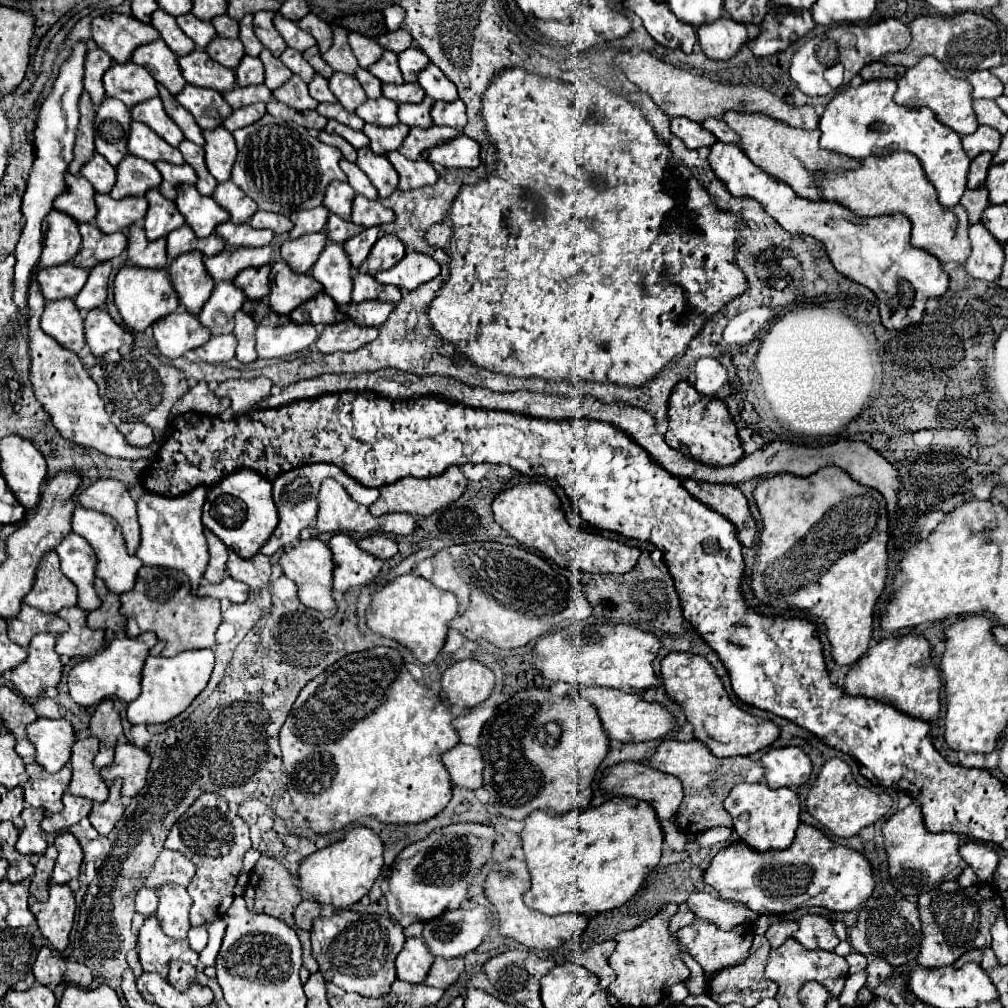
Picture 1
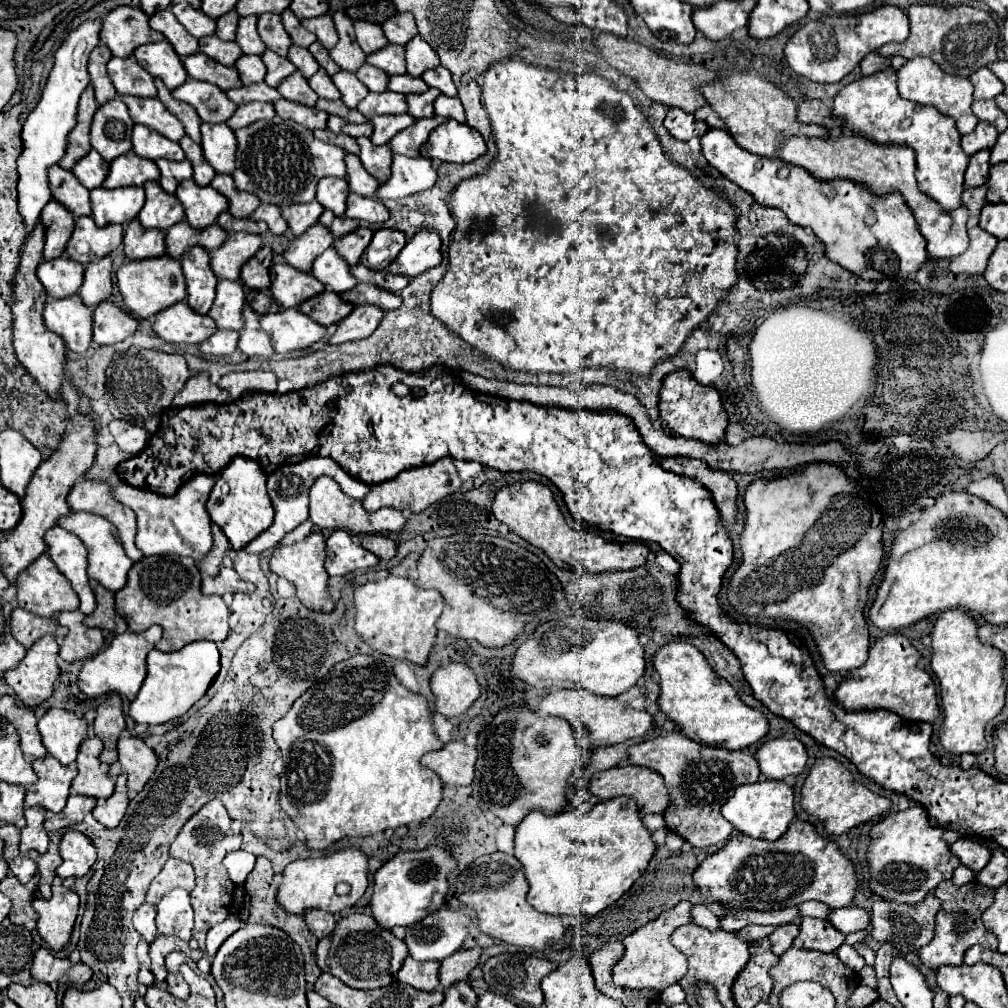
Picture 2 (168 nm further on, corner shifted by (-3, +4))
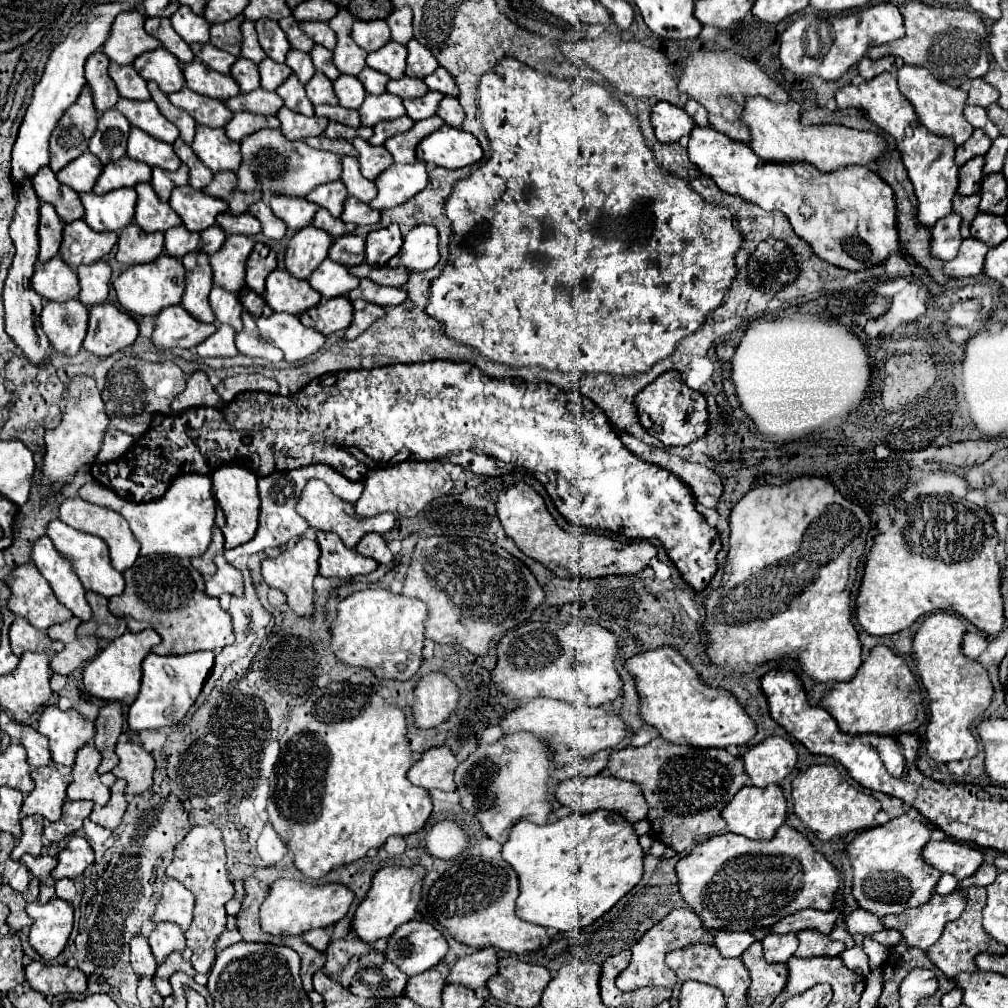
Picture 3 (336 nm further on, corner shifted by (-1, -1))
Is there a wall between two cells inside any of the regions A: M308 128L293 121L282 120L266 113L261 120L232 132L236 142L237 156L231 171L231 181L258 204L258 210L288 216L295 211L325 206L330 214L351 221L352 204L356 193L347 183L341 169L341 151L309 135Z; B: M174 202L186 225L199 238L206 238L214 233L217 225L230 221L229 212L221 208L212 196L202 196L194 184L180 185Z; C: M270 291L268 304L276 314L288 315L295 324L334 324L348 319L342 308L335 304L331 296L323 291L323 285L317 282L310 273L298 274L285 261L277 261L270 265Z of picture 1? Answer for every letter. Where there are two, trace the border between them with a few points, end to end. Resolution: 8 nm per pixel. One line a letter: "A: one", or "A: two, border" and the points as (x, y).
A: two, border (345, 181), (334, 180), (325, 188), (323, 204)
B: one
C: two, border (322, 291), (301, 303), (288, 315)

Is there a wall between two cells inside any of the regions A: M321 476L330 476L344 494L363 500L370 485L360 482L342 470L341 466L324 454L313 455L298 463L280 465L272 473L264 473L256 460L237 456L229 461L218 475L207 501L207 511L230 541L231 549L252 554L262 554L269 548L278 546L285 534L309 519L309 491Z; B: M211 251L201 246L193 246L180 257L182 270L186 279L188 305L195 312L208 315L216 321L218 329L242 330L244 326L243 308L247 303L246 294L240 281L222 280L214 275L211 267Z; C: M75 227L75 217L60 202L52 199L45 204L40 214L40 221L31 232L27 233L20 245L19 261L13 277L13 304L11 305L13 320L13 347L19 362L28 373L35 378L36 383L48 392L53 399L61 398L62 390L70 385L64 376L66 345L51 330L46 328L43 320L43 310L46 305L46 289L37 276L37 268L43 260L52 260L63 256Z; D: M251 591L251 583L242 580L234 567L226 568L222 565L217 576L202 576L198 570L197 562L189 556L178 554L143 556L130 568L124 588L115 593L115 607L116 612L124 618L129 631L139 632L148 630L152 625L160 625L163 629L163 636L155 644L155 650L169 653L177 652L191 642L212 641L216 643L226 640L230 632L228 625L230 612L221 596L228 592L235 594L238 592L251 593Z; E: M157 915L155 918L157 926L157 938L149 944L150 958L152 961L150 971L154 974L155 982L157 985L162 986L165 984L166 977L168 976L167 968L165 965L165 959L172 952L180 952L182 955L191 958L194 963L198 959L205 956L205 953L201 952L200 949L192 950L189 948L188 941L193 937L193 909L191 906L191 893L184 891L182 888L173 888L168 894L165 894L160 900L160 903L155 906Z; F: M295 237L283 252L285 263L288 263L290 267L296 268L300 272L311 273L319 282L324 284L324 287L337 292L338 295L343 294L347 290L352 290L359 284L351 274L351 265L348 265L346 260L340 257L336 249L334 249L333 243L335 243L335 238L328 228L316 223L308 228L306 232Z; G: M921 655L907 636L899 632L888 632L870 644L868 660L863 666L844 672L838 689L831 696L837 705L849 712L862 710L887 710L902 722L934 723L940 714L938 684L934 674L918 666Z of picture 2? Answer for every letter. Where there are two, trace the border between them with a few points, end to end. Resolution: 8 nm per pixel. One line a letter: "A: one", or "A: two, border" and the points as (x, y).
A: two, border (268, 474), (266, 493), (271, 502), (272, 521), (241, 550)
B: two, border (219, 279), (214, 289), (212, 305), (207, 311), (208, 314)
C: two, border (40, 220), (44, 228), (43, 259)
D: two, border (202, 576), (201, 591), (206, 594), (216, 594), (220, 597)
E: two, border (157, 935), (173, 935), (187, 941)
F: two, border (332, 247), (328, 247), (312, 263), (311, 272)
G: one

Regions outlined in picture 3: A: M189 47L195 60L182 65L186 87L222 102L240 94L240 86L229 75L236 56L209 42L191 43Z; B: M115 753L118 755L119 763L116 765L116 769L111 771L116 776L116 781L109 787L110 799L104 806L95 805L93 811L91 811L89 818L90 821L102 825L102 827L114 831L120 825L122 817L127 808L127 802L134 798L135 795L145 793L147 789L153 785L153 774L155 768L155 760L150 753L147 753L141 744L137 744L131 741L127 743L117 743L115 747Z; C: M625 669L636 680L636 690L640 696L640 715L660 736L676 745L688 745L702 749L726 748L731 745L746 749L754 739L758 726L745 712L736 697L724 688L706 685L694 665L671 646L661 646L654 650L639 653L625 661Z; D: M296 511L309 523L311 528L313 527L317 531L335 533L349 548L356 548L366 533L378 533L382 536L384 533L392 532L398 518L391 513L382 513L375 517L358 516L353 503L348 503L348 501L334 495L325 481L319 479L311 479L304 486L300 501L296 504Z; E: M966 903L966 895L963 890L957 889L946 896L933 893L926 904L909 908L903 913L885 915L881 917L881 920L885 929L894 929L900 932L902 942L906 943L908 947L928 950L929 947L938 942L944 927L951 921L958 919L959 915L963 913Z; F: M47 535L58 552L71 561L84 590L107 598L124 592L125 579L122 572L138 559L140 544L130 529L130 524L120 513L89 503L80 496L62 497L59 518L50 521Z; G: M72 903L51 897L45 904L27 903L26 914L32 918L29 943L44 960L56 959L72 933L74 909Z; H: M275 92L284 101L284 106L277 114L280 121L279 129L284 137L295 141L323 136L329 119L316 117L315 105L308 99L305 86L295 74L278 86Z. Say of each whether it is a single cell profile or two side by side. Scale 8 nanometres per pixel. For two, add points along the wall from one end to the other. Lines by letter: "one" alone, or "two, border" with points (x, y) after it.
A: two, border (195, 60), (201, 60), (211, 68), (228, 74)
B: two, border (116, 779), (121, 778), (126, 782), (124, 796), (128, 800)
C: one
D: one
E: one
F: two, border (58, 518), (73, 528), (99, 536), (107, 544), (111, 564), (121, 572)
G: one
H: two, border (284, 106), (308, 116), (314, 114)

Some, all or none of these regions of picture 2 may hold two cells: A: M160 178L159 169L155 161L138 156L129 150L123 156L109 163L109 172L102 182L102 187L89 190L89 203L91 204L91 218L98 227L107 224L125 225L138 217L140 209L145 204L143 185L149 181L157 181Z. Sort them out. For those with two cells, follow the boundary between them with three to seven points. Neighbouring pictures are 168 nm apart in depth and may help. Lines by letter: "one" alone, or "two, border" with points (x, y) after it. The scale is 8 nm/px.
A: two, border (102, 187), (112, 188), (127, 185), (142, 187)

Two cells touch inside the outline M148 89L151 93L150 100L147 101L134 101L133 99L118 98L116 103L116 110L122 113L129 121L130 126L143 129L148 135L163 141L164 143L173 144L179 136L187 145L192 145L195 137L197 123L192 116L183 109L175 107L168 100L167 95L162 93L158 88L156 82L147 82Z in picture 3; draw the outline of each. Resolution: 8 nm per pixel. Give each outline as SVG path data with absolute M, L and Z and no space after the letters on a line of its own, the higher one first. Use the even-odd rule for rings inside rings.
M147 82L147 86L151 93L151 98L154 100L154 104L158 106L159 112L162 113L162 116L166 117L171 124L175 125L175 128L179 130L181 139L183 139L187 145L191 146L197 127L195 119L183 109L172 105L167 95L160 91L156 82Z
M118 98L115 108L126 117L130 126L143 129L154 139L173 144L179 137L179 130L162 116L152 98L147 101Z

